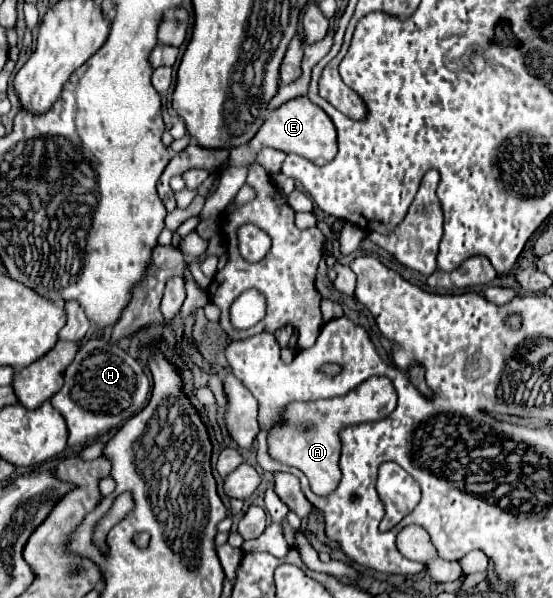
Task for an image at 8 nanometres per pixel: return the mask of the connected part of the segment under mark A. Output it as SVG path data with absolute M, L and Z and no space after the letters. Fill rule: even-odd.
M371 376L361 382L357 388L347 392L345 396L337 396L321 402L293 402L287 404L283 412L284 422L269 430L271 442L271 458L289 466L299 468L307 474L311 490L319 496L333 492L341 480L339 472L339 428L359 422L375 422L387 418L397 406L397 392L389 378ZM307 428L307 430L303 430Z

